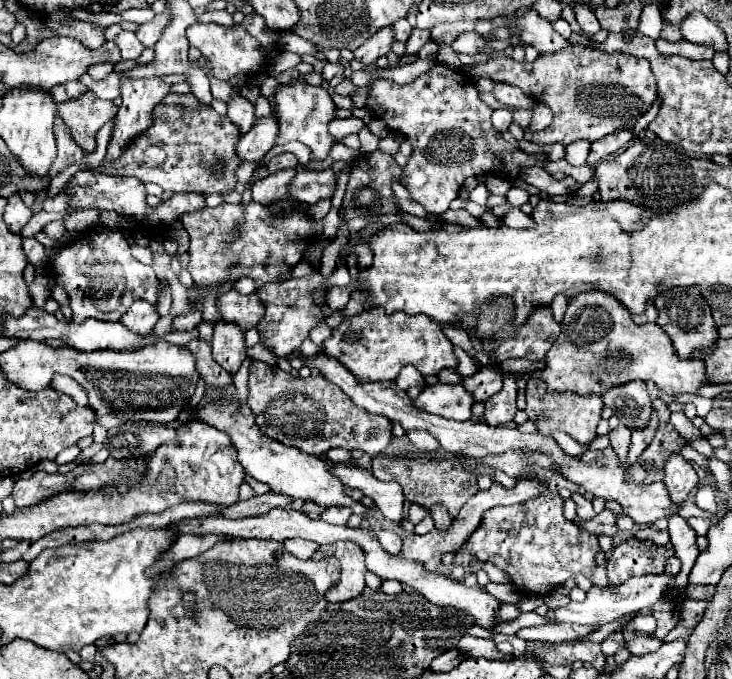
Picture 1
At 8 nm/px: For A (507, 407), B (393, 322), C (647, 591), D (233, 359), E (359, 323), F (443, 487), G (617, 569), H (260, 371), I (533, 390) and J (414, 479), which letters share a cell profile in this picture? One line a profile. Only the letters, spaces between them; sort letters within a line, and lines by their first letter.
A
B E
C
D
F J
G
H
I

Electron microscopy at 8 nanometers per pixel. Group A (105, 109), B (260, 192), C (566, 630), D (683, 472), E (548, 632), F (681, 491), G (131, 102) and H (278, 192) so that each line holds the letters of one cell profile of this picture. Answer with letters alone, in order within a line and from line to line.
A
B H
C E
D F
G

